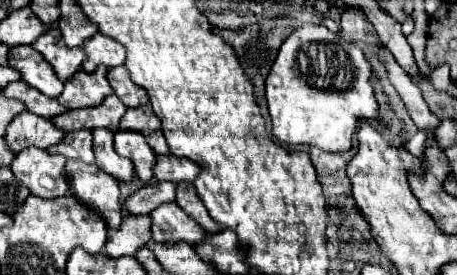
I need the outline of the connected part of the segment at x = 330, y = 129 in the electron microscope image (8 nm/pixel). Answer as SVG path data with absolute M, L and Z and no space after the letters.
M304 25L300 29L296 29L280 47L278 57L266 77L266 99L268 99L268 109L270 109L270 117L272 117L272 135L282 141L282 143L290 143L290 145L314 145L320 147L322 151L328 153L342 153L342 151L350 151L352 147L352 135L356 129L358 121L378 121L380 125L384 125L384 121L378 115L378 103L374 97L374 87L372 87L372 68L365 59L363 52L355 45L341 42L341 47L347 52L351 65L354 65L354 87L350 91L344 93L326 93L320 89L314 89L306 83L304 75L300 73L300 65L298 65L298 51L308 45L308 43L330 43L334 37L332 33L324 27L324 25Z

